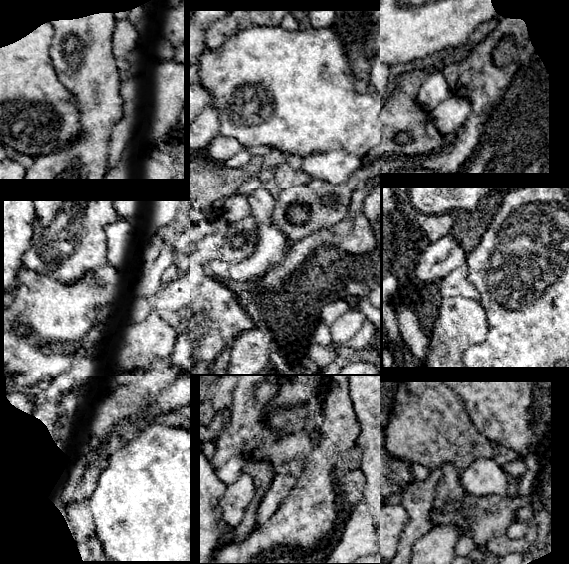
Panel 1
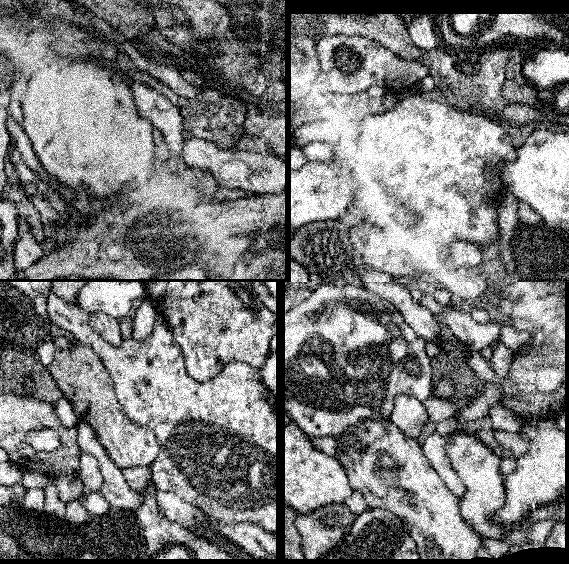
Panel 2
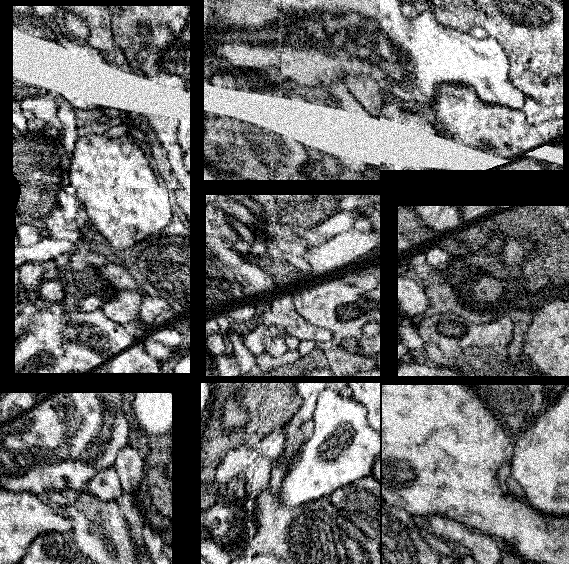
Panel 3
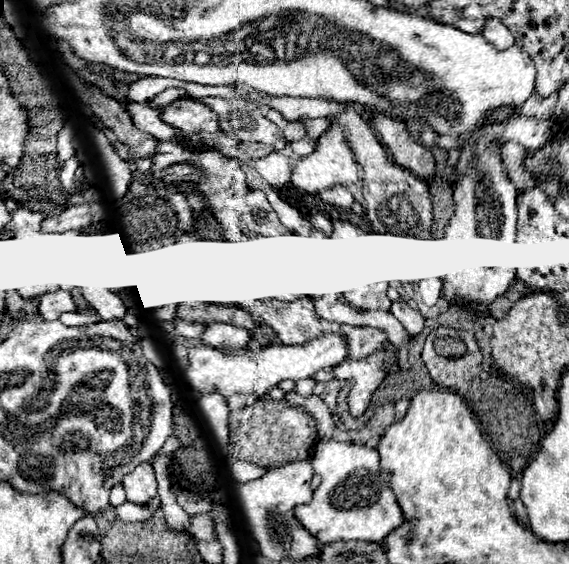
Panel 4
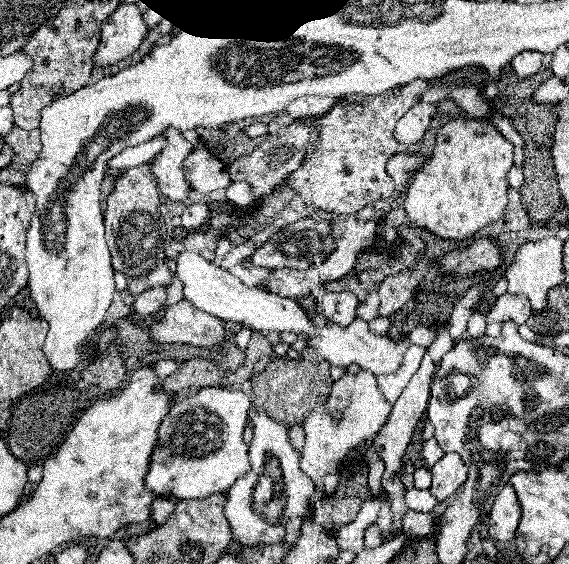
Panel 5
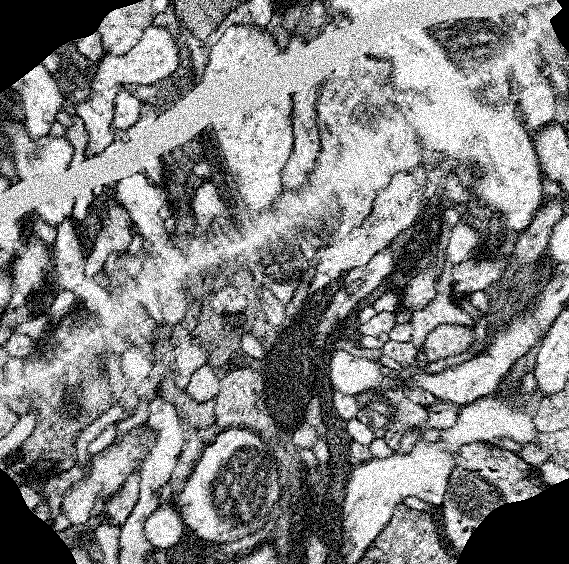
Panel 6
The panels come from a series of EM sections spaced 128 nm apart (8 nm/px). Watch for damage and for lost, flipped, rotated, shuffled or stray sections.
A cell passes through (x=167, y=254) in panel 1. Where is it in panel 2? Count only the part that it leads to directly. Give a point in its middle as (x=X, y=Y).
(x=500, y=360)

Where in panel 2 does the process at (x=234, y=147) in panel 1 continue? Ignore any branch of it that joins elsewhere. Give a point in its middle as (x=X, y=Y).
(x=321, y=152)

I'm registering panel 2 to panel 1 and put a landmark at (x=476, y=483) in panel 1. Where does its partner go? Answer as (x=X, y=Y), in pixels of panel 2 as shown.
(x=104, y=290)

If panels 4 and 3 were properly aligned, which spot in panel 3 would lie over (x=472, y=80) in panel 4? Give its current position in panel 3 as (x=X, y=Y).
(x=478, y=98)

